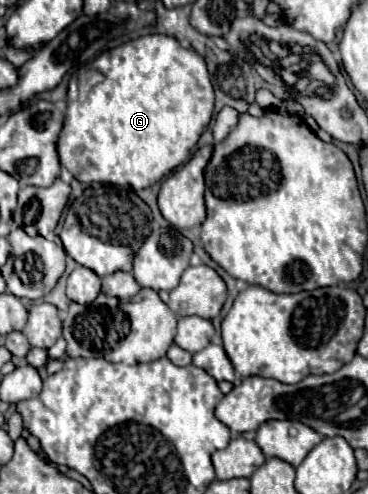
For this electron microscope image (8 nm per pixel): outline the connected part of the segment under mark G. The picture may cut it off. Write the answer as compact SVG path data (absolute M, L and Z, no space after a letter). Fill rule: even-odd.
M145 35L107 49L69 79L67 113L57 141L61 165L83 183L111 183L117 187L133 187L135 191L151 187L175 167L187 163L191 149L211 121L213 101L215 93L203 57L193 49L183 49L169 35Z

